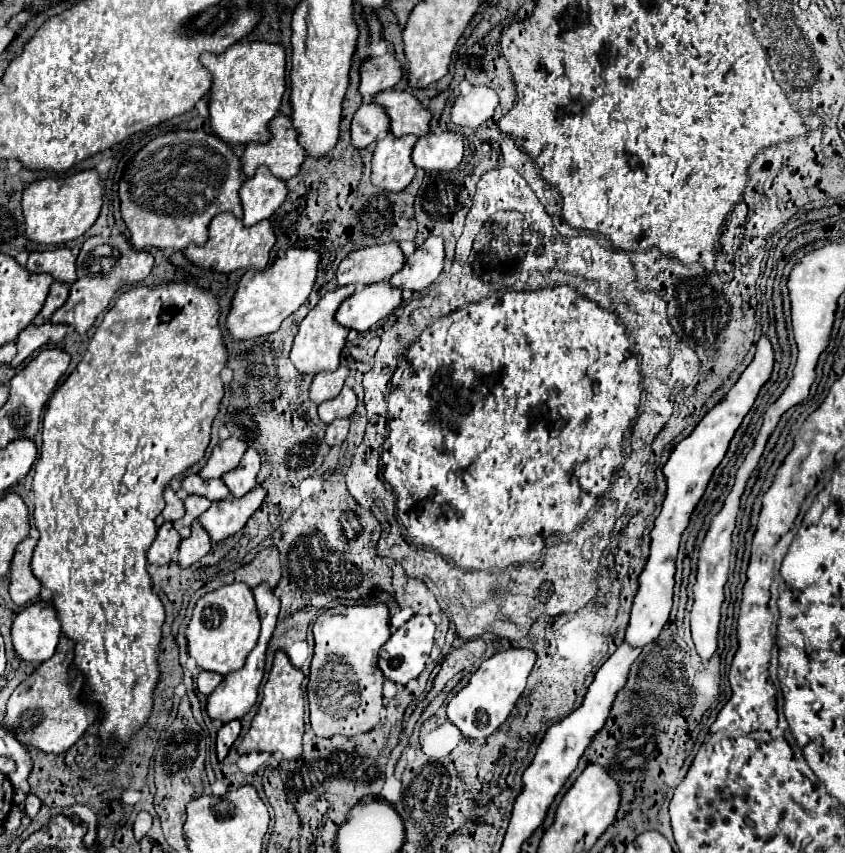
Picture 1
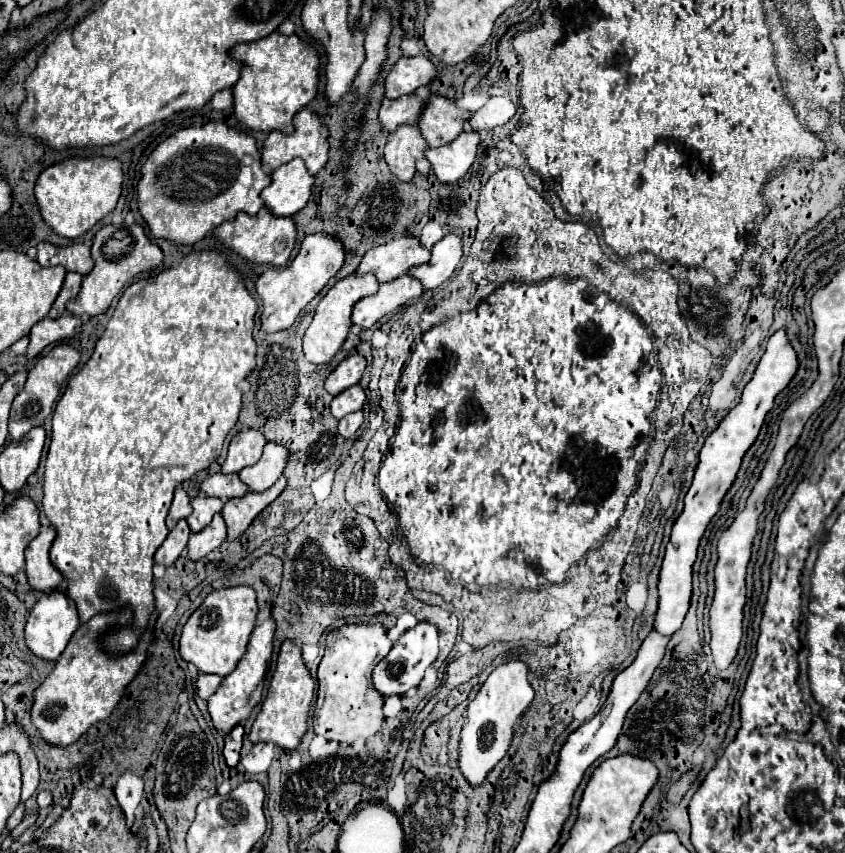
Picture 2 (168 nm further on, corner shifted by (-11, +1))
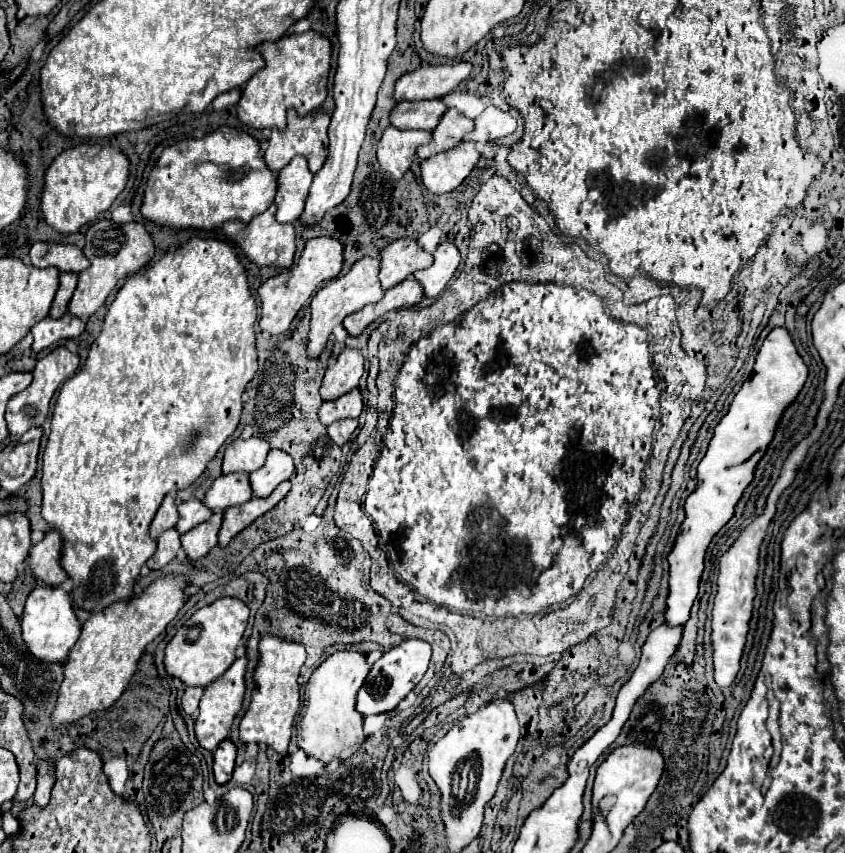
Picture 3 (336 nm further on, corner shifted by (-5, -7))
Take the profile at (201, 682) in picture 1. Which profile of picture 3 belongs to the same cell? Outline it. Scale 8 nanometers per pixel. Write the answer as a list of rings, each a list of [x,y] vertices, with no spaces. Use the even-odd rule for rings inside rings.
[[[186,688],[184,696],[182,696],[182,708],[186,714],[194,714],[198,710],[198,702],[200,702],[200,696],[204,694],[204,688]]]

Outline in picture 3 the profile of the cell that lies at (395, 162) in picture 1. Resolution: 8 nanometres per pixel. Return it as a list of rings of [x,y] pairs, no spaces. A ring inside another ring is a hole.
[[[386,128],[378,142],[378,162],[380,166],[400,180],[406,170],[410,170],[414,158],[418,156],[418,146],[430,142],[432,134],[424,130],[396,130]]]

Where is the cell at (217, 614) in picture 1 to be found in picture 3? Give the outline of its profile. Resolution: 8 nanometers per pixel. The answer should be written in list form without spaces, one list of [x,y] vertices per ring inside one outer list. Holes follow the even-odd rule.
[[[218,598],[216,602],[196,610],[184,626],[176,632],[176,636],[166,646],[166,672],[170,676],[180,678],[186,686],[202,686],[206,688],[232,666],[236,660],[236,648],[244,636],[248,624],[248,608],[242,600],[234,598]]]

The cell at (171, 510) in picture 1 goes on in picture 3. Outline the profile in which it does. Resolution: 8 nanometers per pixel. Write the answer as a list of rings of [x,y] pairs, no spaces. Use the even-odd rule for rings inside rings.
[[[168,494],[162,502],[162,506],[158,508],[152,524],[150,524],[150,536],[158,538],[162,532],[166,532],[168,528],[174,528],[174,524],[178,522],[178,510],[174,504],[174,498]]]

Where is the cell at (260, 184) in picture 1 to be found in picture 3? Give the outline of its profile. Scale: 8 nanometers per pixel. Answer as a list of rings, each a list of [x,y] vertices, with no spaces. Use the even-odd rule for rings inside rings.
[[[302,156],[294,158],[284,170],[278,174],[278,192],[274,198],[274,204],[278,208],[276,220],[278,222],[296,222],[306,204],[306,196],[310,190],[312,182],[312,172],[308,170],[308,164]]]

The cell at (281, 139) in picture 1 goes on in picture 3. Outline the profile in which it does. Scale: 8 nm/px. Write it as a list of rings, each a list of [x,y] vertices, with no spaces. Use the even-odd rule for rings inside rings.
[[[294,110],[288,112],[288,126],[284,132],[272,130],[272,136],[268,140],[268,148],[264,154],[264,162],[270,168],[270,172],[276,176],[294,156],[306,156],[308,160],[308,168],[312,174],[316,174],[328,154],[328,126],[330,126],[330,116],[324,112],[316,112],[316,114],[308,114],[308,116],[298,116]]]

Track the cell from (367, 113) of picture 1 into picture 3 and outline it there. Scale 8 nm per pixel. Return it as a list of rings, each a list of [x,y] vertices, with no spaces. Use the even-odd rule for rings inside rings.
[[[442,100],[398,102],[390,112],[390,126],[398,130],[434,130],[446,110],[448,106]]]

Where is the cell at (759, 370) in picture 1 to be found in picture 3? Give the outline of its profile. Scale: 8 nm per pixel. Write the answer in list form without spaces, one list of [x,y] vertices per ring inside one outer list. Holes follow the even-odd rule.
[[[774,328],[754,364],[752,376],[736,392],[728,414],[714,428],[714,436],[708,444],[704,458],[698,464],[698,488],[688,496],[684,510],[686,518],[680,524],[680,532],[672,552],[668,554],[670,580],[664,624],[684,626],[690,616],[690,608],[698,596],[698,582],[704,570],[704,554],[710,540],[718,530],[732,518],[734,506],[740,500],[744,488],[752,482],[754,466],[764,456],[774,428],[780,420],[784,408],[798,396],[808,376],[808,368],[796,352],[796,346],[786,328]]]

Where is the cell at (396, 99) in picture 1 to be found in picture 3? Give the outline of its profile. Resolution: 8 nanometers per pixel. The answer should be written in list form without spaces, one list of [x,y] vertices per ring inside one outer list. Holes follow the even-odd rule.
[[[448,108],[446,116],[438,122],[438,128],[432,130],[432,142],[426,146],[418,148],[420,158],[430,158],[436,156],[442,150],[454,148],[462,138],[474,130],[474,122],[466,116],[462,116],[456,108]]]

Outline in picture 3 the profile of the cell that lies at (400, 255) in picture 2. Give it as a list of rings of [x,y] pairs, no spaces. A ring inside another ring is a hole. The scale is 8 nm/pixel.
[[[400,238],[378,252],[380,260],[380,284],[384,290],[400,284],[416,270],[424,270],[432,264],[432,254],[424,252],[416,240]]]

